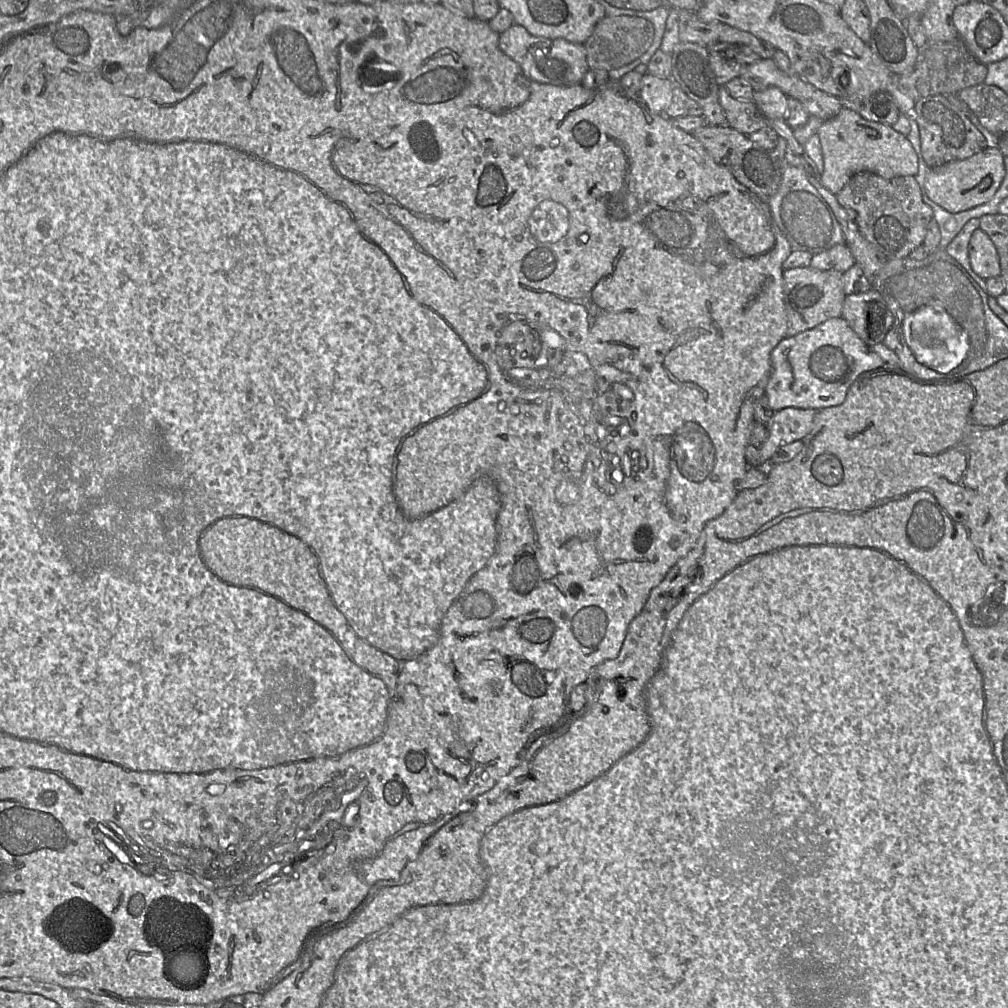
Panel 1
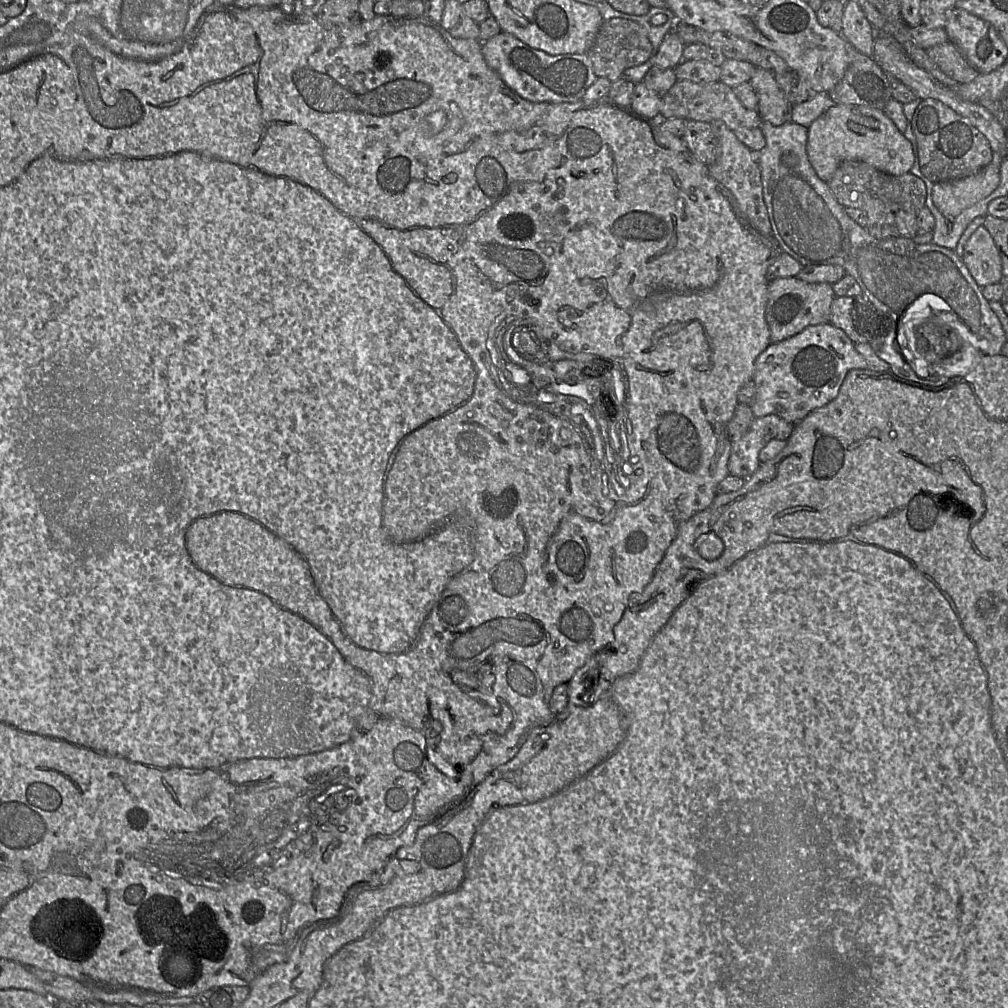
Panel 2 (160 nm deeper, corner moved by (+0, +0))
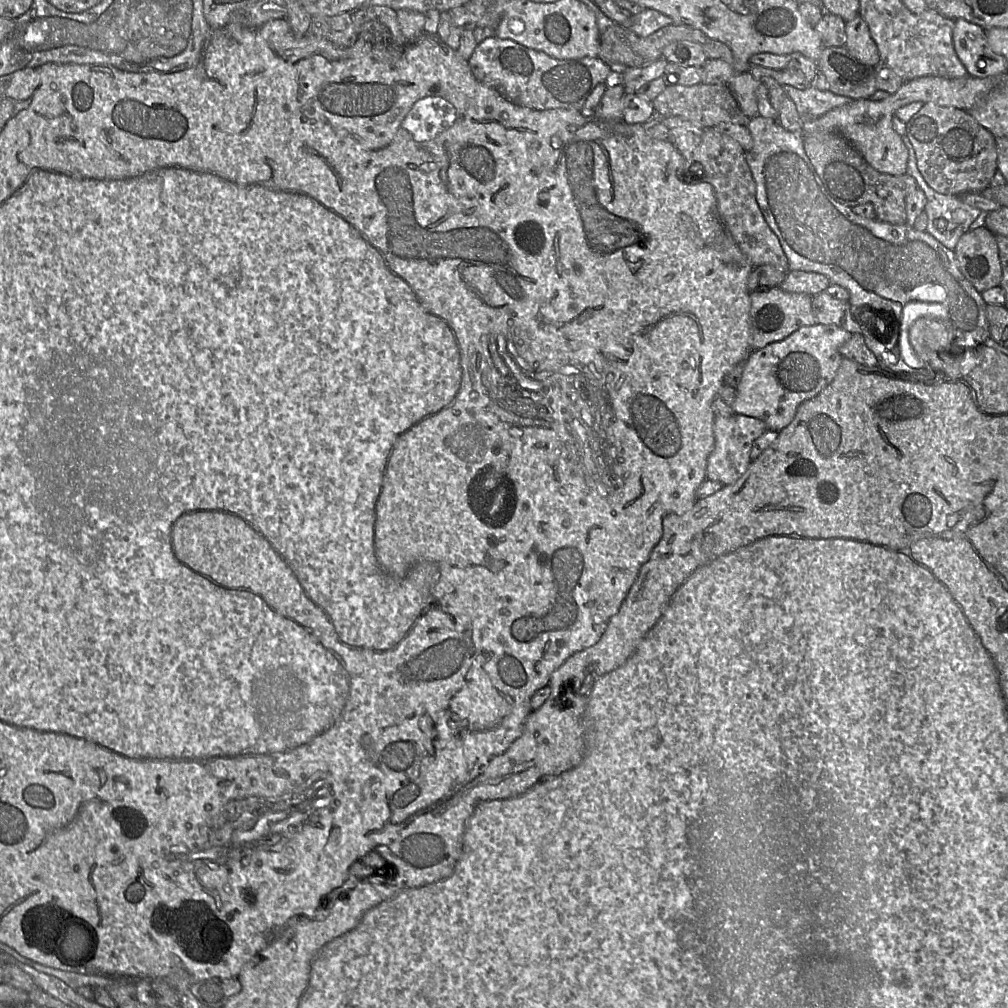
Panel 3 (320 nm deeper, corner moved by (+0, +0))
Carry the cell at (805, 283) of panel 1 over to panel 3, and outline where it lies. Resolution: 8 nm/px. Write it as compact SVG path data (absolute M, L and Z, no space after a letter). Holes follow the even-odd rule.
M779 286L768 291L750 293L750 332L752 350L762 349L770 343L781 341L801 327L816 324L812 310L812 296L789 293Z

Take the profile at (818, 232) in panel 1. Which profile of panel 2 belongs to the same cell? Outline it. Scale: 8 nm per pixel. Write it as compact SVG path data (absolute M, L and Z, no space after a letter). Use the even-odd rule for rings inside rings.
M791 120L780 126L762 121L759 127L766 139L766 145L755 154L761 170L763 198L772 227L772 237L782 252L788 253L803 266L836 264L842 266L846 274L855 278L862 290L860 295L867 300L863 305L875 303L873 312L876 312L877 304L883 310L878 314L888 319L889 328L891 325L889 332L887 326L879 333L869 334L864 324L860 324L856 332L869 337L869 344L874 352L890 365L889 370L892 373L928 386L942 386L957 379L939 376L935 371L935 365L939 367L942 363L942 352L945 362L967 345L983 355L1002 354L1002 347L1007 341L1002 325L990 308L989 301L983 296L982 287L975 282L966 265L953 250L934 243L916 244L913 239L904 237L874 238L865 227L848 216L845 207L835 199L828 184L821 180L813 169L806 152L808 128ZM785 152L795 153L799 159L798 164L793 167L786 166L781 161Z

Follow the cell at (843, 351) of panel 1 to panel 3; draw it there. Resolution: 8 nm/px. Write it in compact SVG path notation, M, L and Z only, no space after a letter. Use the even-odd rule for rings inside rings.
M817 323L801 327L781 341L751 351L736 388L736 398L732 404L734 413L757 418L765 423L767 430L780 432L792 422L801 403L818 395L833 380L843 359L839 348L851 336L852 333L836 325Z

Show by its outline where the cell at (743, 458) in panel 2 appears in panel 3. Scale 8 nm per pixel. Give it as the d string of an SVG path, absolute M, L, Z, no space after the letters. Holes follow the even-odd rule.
M733 414L730 417L715 416L713 430L715 445L707 460L706 480L718 481L723 485L733 484L748 469L752 461L752 445L767 430L766 425L757 418Z

